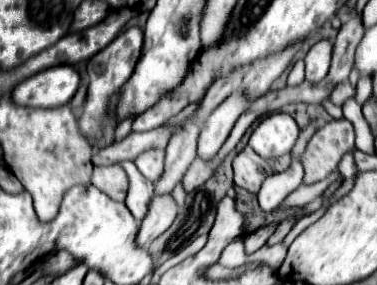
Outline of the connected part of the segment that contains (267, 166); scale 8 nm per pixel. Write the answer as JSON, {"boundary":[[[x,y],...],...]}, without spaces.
{"boundary":[[[245,147],[235,159],[233,159],[233,171],[235,171],[235,185],[249,191],[249,193],[259,193],[261,183],[283,169],[291,165],[291,155],[273,159],[273,161],[263,161],[257,153],[253,153],[251,147]]]}

